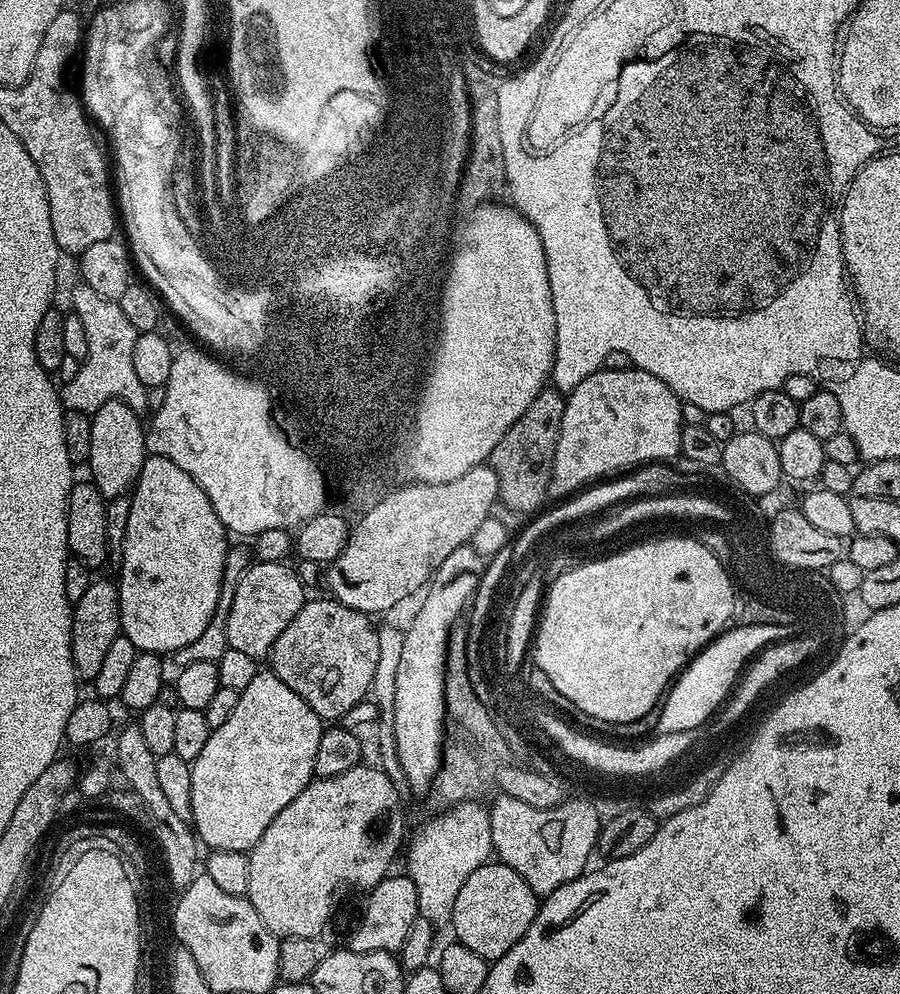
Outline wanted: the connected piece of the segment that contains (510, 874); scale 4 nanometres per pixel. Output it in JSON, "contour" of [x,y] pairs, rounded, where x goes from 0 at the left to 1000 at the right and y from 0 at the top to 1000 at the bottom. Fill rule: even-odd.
{"contour":[[[543,867],[531,871],[531,875],[527,875],[522,883],[518,883],[513,895],[509,895],[509,904],[504,906],[504,920],[500,934],[501,937],[507,937],[506,945],[513,952],[527,956],[527,960],[546,968],[558,964],[558,960],[562,960],[562,956],[567,956],[567,952],[571,952],[571,948],[576,948],[584,940],[584,936],[589,936],[589,928],[593,928],[597,912],[596,898],[589,895],[589,891],[584,891],[584,887],[570,873],[554,867]]]}

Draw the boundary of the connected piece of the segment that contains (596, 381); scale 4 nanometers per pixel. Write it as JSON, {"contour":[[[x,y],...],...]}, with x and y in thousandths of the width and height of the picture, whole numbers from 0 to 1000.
{"contour":[[[706,368],[696,372],[668,370],[642,384],[627,403],[612,494],[627,501],[668,481],[726,465],[746,464],[756,453],[757,405],[736,380],[727,380],[727,376]]]}

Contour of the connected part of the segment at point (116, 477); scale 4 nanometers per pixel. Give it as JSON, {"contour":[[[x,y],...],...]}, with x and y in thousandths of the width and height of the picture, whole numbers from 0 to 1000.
{"contour":[[[123,402],[118,404],[109,413],[101,415],[100,429],[100,457],[96,466],[97,473],[102,474],[100,479],[101,486],[106,487],[107,492],[114,497],[117,504],[122,504],[129,499],[139,498],[150,488],[152,481],[162,462],[162,431],[158,426],[157,420],[140,404],[134,402]]]}

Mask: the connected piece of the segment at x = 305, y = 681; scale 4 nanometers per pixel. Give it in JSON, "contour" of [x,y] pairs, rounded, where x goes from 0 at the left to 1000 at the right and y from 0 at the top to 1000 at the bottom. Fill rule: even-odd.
{"contour":[[[342,602],[327,618],[327,626],[304,646],[300,674],[341,706],[357,725],[377,725],[410,699],[420,669],[422,637],[409,624],[406,617],[368,602]]]}

